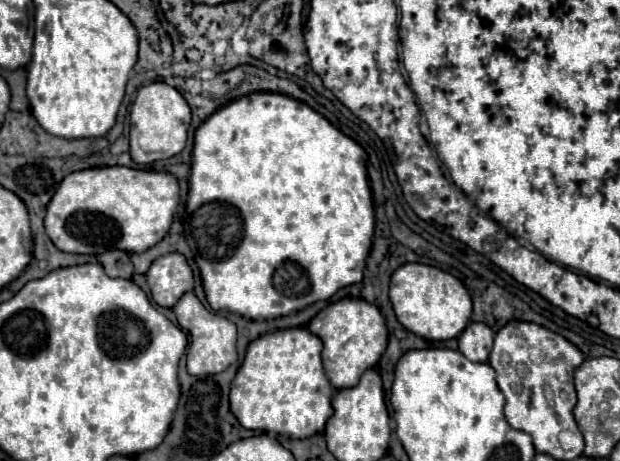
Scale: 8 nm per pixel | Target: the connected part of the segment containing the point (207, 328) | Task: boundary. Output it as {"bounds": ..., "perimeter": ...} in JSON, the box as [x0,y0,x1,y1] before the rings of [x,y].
{"bounds":[173,291,237,375],"perimeter":[[[193,291],[185,293],[177,305],[173,307],[173,313],[177,315],[177,321],[181,329],[189,335],[189,349],[187,349],[187,371],[191,375],[215,375],[225,371],[231,363],[237,361],[237,327],[233,321],[209,311],[203,307],[203,303],[197,299]]]}

